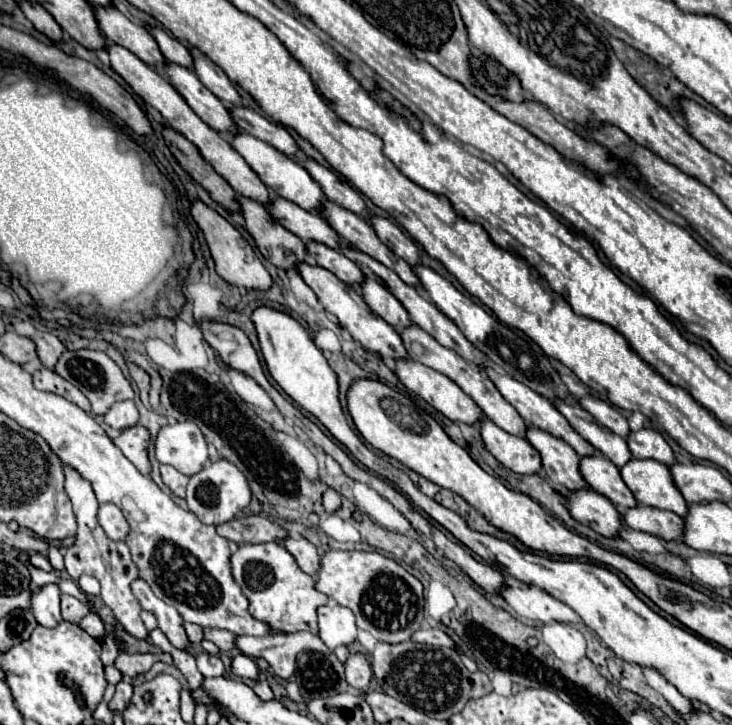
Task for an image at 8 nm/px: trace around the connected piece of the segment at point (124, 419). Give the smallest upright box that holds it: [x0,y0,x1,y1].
[102,401,138,429]

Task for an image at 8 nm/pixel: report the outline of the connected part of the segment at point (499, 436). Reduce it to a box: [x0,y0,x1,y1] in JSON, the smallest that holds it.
[478,417,542,473]

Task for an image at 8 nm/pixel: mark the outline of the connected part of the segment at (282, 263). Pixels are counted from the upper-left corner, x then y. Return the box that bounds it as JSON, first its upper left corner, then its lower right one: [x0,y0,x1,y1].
[236,195,306,269]

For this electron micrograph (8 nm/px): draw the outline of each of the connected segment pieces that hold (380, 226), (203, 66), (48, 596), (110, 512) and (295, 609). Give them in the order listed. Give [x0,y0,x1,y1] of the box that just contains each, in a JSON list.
[[370,215,420,265],[194,55,242,105],[32,585,62,627],[98,505,126,541],[232,543,332,635]]

